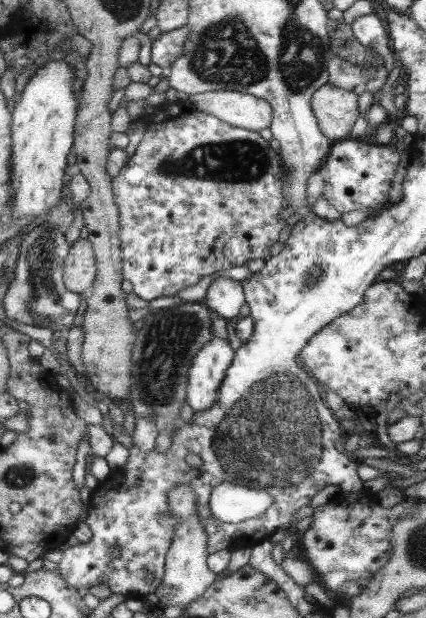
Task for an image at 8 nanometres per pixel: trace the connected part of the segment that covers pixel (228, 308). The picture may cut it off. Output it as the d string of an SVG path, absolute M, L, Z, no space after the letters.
M222 276L209 281L204 297L204 306L211 313L225 320L239 317L238 312L245 302L241 283Z

